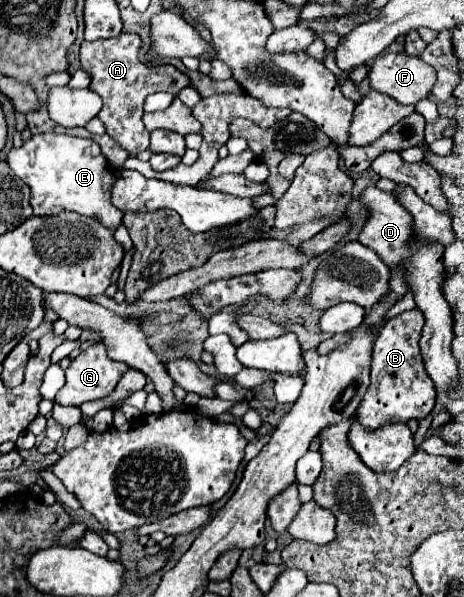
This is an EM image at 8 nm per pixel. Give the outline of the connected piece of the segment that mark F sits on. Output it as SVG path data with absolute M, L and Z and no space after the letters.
M387 53L373 61L367 73L371 89L393 97L401 105L415 105L435 85L435 69L407 53Z

